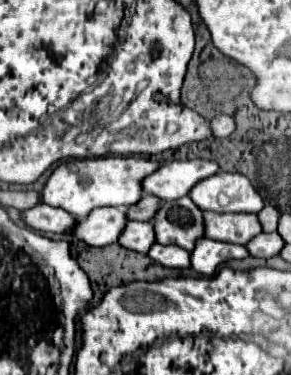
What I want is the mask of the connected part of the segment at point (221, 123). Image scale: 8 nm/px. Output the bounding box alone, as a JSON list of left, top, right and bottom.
[208,115,236,139]

